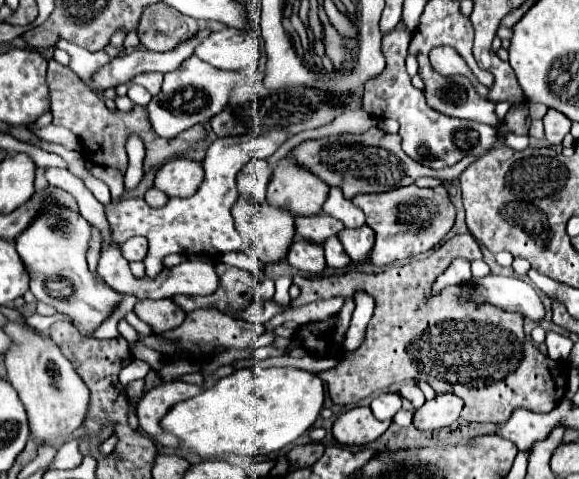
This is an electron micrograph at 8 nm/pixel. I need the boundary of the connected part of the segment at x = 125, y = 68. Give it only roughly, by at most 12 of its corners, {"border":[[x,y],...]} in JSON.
{"border":[[210,30],[172,52],[134,50],[112,58],[84,84],[104,92],[144,72],[172,72]]}

